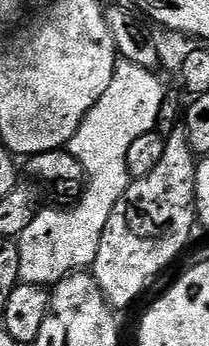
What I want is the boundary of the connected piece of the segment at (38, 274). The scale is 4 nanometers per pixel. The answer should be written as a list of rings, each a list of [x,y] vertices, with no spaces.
[[[120,61],[116,65],[115,75],[109,88],[105,88],[104,94],[93,104],[90,115],[84,118],[69,143],[71,154],[77,159],[85,175],[83,194],[72,205],[75,206],[72,210],[40,209],[33,216],[29,228],[25,228],[25,232],[21,232],[18,236],[19,276],[22,281],[34,286],[51,288],[68,274],[82,271],[94,263],[105,224],[109,224],[109,216],[117,200],[123,198],[123,193],[133,181],[127,174],[125,151],[129,148],[129,144],[133,144],[133,140],[137,140],[139,134],[150,134],[158,127],[159,113],[163,103],[169,98],[166,88],[161,83],[155,82],[155,76],[152,71],[132,62]]]

